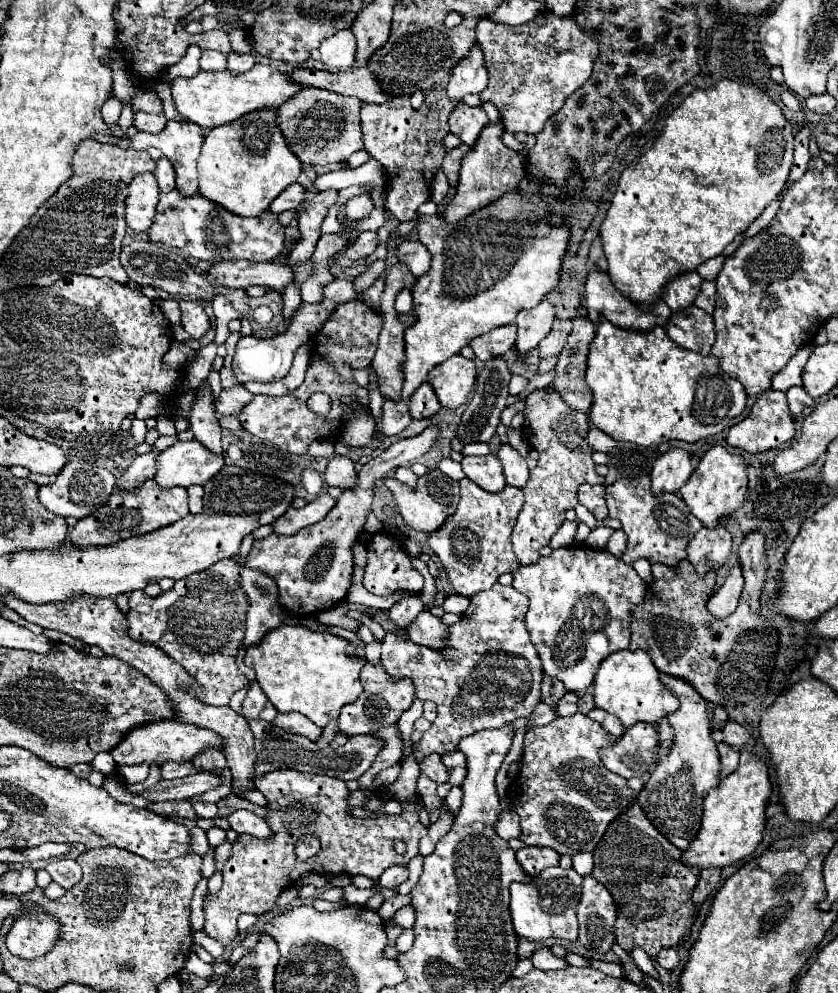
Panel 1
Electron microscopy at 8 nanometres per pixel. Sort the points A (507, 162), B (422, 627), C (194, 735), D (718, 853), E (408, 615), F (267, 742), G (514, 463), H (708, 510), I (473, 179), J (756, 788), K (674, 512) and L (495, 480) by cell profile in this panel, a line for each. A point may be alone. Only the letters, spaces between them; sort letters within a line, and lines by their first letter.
A I
B
C
D J
E
F
G
H
K
L

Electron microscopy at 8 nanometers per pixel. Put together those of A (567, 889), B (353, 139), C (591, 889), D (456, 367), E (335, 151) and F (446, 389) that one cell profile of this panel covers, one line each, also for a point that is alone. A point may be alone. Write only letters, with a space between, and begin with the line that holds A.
A
B E
C
D F

